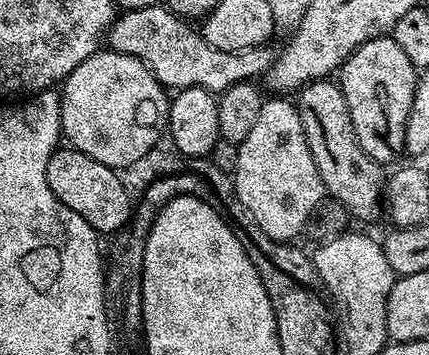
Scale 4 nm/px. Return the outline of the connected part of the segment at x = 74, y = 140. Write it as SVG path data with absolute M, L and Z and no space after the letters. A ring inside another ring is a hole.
M100 48L96 54L81 60L77 68L61 83L63 99L57 106L57 125L66 145L72 150L85 152L93 160L116 168L131 164L144 156L149 148L160 145L167 129L168 91L153 76L153 72L141 60L110 48Z

